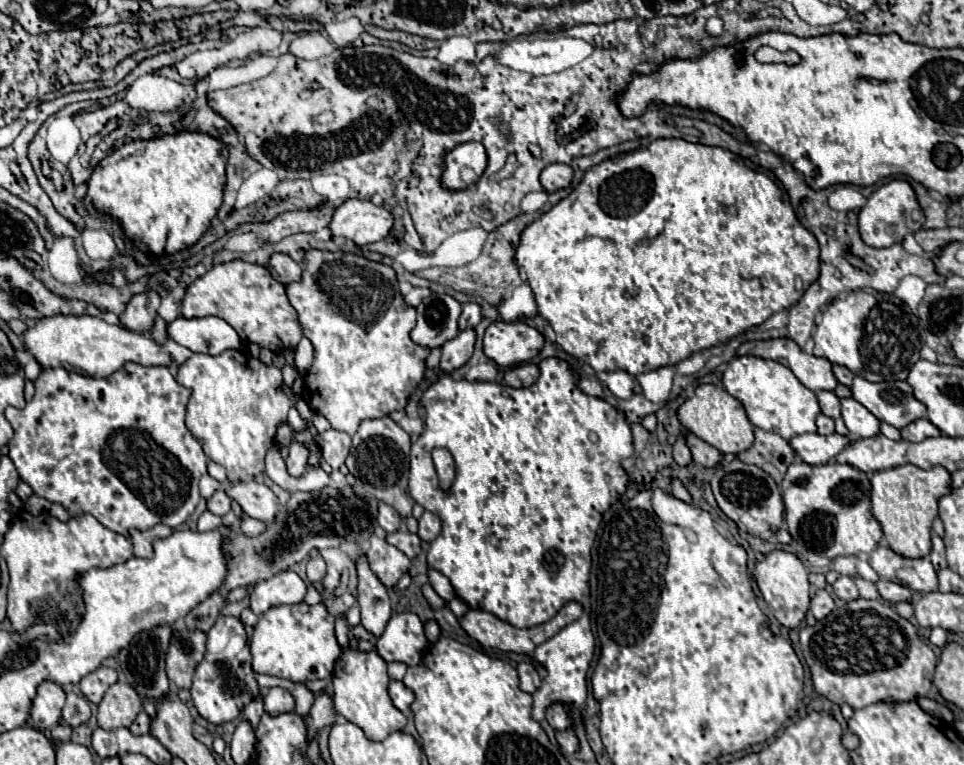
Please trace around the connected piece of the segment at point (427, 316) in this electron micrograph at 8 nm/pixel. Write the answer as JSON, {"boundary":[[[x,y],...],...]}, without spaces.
{"boundary":[[[431,294],[417,306],[417,326],[411,330],[413,342],[435,348],[455,338],[459,332],[457,320],[461,304],[449,294]]]}

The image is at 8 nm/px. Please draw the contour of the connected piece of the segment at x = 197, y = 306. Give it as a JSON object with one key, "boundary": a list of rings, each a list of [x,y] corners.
{"boundary":[[[245,260],[217,264],[191,282],[181,302],[181,314],[185,318],[219,316],[237,330],[243,342],[255,342],[261,348],[271,348],[273,352],[295,348],[303,338],[297,312],[287,300],[285,286],[279,284],[265,266],[249,264]]]}

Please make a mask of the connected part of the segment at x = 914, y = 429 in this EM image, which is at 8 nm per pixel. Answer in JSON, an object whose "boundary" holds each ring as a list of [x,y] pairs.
{"boundary":[[[919,418],[919,420],[913,420],[909,426],[901,428],[901,438],[903,440],[909,440],[909,442],[921,442],[929,436],[939,436],[941,432],[925,418]]]}

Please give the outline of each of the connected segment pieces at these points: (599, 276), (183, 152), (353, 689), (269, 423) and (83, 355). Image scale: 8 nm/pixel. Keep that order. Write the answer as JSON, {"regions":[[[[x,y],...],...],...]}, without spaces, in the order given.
{"regions":[[[[661,138],[651,142],[649,148],[623,152],[589,168],[583,180],[577,184],[577,188],[573,188],[567,198],[557,202],[549,212],[545,212],[523,230],[521,244],[515,252],[515,262],[519,268],[525,270],[539,306],[539,314],[551,322],[557,334],[555,342],[567,354],[591,364],[595,372],[625,370],[631,374],[641,374],[659,366],[675,366],[693,352],[731,340],[747,328],[761,326],[771,314],[779,312],[781,308],[797,304],[809,284],[819,276],[819,246],[817,238],[813,238],[813,234],[805,226],[795,224],[797,216],[787,204],[783,188],[767,174],[755,172],[745,166],[743,158],[739,158],[737,154],[725,148],[691,144],[679,138]]],[[[189,130],[151,138],[149,142],[125,142],[95,166],[89,178],[87,194],[99,212],[105,212],[121,222],[125,234],[129,236],[127,240],[151,254],[173,254],[193,246],[217,216],[221,194],[225,190],[225,158],[229,158],[229,154],[225,154],[225,146],[221,146],[217,138]]],[[[345,616],[336,618],[335,634],[343,652],[341,652],[341,658],[337,660],[337,666],[333,670],[333,706],[345,720],[357,724],[369,740],[385,740],[391,732],[403,730],[407,720],[393,706],[393,702],[387,694],[387,686],[391,680],[387,674],[387,662],[375,650],[363,652],[363,650],[349,648],[348,631]]],[[[239,350],[217,356],[193,354],[179,366],[177,382],[191,390],[187,402],[187,428],[201,442],[205,454],[225,466],[231,482],[249,480],[263,472],[263,456],[275,442],[279,422],[287,420],[291,398],[277,390],[281,370]]],[[[53,316],[37,320],[25,334],[27,352],[37,358],[41,366],[65,368],[81,376],[107,378],[109,374],[121,370],[127,362],[137,362],[143,366],[163,364],[171,366],[171,356],[149,334],[133,334],[121,324],[107,324],[99,316]]]]}

